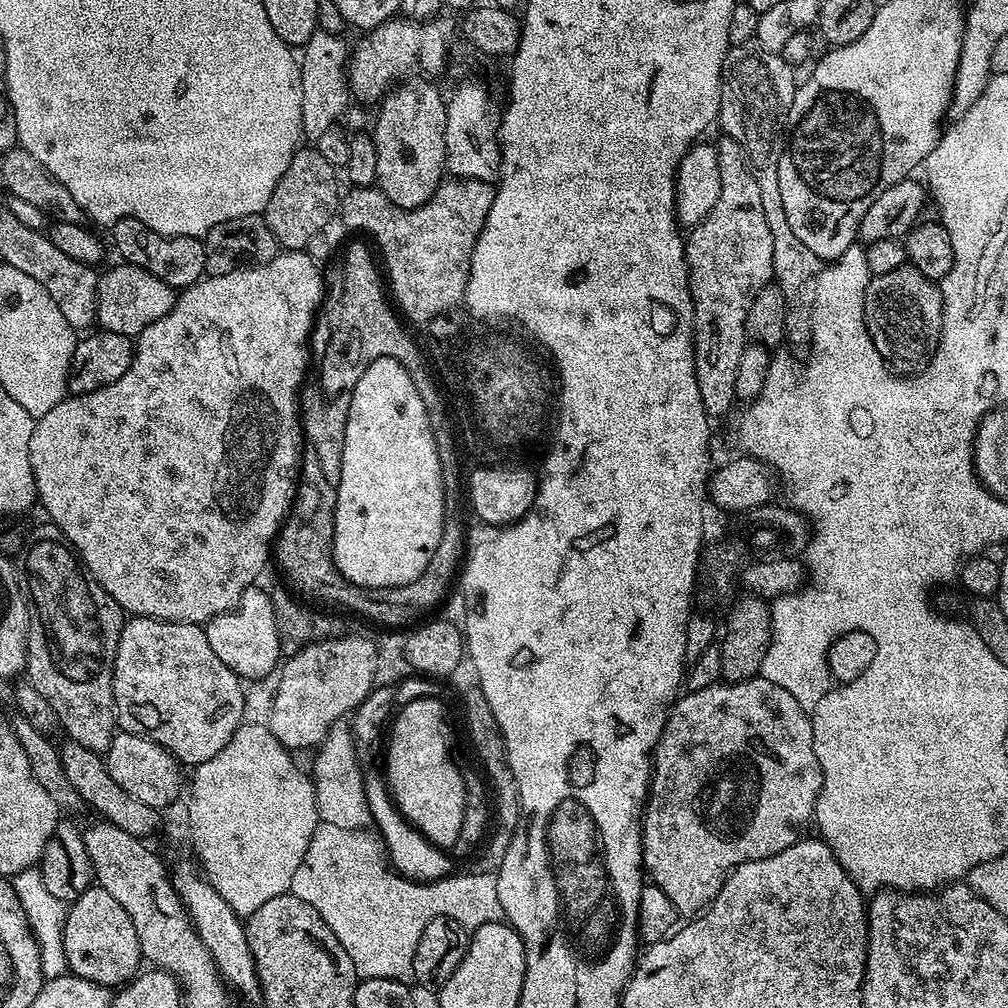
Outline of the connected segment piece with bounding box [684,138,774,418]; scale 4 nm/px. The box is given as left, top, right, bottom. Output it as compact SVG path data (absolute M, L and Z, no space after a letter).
M727 138L716 144L718 166L722 174L722 194L714 202L714 210L706 214L701 224L687 233L684 245L684 256L688 260L688 285L694 306L692 331L696 346L696 377L698 394L702 394L702 406L709 417L724 416L737 403L733 393L733 376L737 368L737 357L746 347L746 325L750 314L750 302L773 279L772 263L774 262L774 238L770 238L770 226L766 222L766 210L762 210L762 194L754 174L748 167L740 143Z

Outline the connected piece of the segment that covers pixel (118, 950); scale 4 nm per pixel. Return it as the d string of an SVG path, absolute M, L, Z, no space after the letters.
M99 886L86 889L77 900L71 901L64 923L64 945L68 972L95 984L123 986L142 968L138 930L134 930L130 914Z

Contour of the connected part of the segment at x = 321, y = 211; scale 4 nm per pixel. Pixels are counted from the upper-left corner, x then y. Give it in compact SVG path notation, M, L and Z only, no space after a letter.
M301 146L296 149L290 158L290 166L286 166L286 174L282 174L278 186L274 186L270 202L262 213L281 249L307 249L310 237L318 234L326 222L334 220L342 200L342 188L336 185L336 176L338 169L326 162L315 147Z

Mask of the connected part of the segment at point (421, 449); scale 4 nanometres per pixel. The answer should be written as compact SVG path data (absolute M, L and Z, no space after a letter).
M390 356L372 360L350 389L331 558L340 574L360 589L412 583L438 550L444 510L436 439L434 434L404 432L404 420L424 420L427 413L410 374Z

